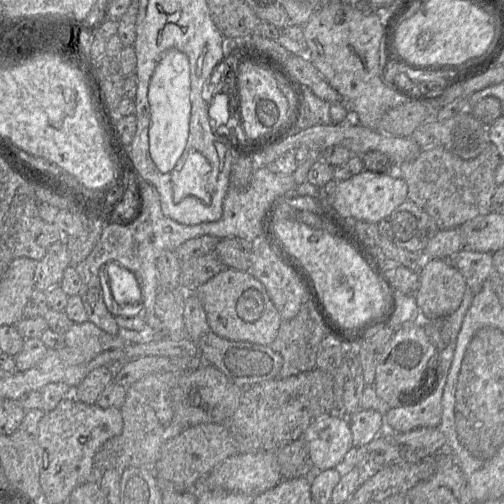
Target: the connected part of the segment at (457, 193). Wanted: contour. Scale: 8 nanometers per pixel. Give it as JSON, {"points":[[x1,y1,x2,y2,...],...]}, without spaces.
{"points":[[493,143,472,160,464,160,442,147,422,149,415,159,396,166,396,173,407,183,407,198,423,208,435,221,439,230,458,228,465,222,492,211,491,201,497,188,495,171,502,159]]}

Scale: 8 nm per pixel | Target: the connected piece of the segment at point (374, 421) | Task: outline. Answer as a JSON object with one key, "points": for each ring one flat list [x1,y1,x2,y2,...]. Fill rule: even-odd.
{"points":[[361,409,347,417,352,432,354,447,370,443,378,435,389,430,385,426,385,417,375,410]]}

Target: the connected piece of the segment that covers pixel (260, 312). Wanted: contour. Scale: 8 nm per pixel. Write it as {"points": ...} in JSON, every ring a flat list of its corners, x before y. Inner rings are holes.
{"points":[[225,268,194,291,214,334,231,340,270,346,283,323,263,284,250,272]]}

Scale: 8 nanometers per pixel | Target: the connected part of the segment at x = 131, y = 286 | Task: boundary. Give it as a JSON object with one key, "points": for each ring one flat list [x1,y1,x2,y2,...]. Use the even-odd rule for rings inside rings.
{"points":[[116,261,99,269,99,278,104,292,105,303,113,299,121,305,138,305,141,301,139,284,134,274]]}

